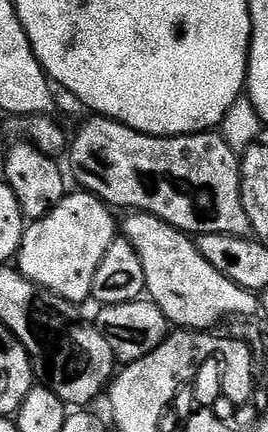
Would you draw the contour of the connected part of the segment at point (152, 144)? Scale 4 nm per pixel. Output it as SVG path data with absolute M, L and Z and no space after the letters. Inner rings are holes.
M93 114L92 119L88 119L80 128L77 129L76 135L71 136L70 146L66 151L66 160L72 166L72 175L77 179L79 186L90 192L92 195L98 196L104 200L109 207L119 209L119 207L128 207L129 212L145 211L154 217L158 217L162 221L166 221L170 225L174 225L179 231L183 231L193 237L199 237L206 233L226 233L227 235L247 236L252 231L250 221L246 217L246 209L240 200L240 159L237 152L230 149L230 145L226 145L223 135L219 133L197 133L195 135L174 135L165 137L162 135L144 135L141 131L135 131L132 127L128 127L124 123L118 122L116 119L105 119L103 115Z

